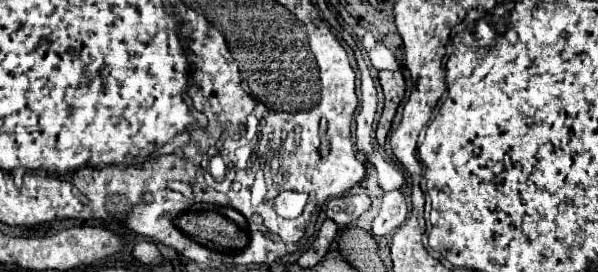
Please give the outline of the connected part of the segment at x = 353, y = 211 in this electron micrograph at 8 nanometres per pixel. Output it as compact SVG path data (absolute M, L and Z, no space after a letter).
M357 194L357 196L341 196L333 198L327 204L327 218L335 220L337 226L347 226L353 220L357 220L365 210L369 210L371 198L367 194Z

